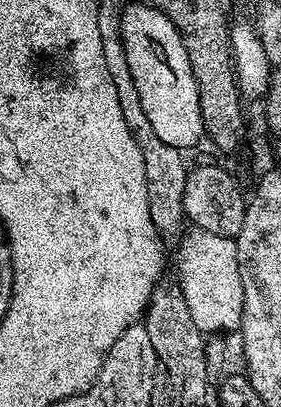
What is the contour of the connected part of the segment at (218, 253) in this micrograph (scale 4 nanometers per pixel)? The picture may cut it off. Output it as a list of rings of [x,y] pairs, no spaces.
[[[192,227],[189,230],[188,234],[185,232],[179,238],[181,241],[180,250],[176,253],[176,273],[180,276],[178,284],[192,312],[192,318],[198,322],[201,330],[204,331],[209,331],[208,329],[239,330],[244,297],[240,287],[240,276],[238,275],[238,251],[236,250],[235,240],[222,235],[214,235],[214,231],[206,231],[205,229]]]

